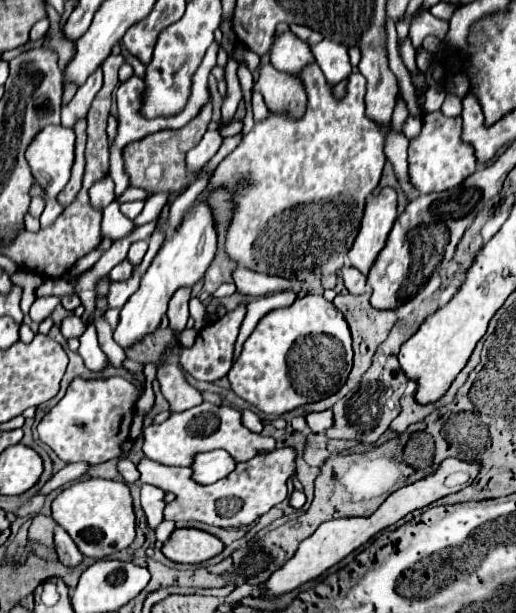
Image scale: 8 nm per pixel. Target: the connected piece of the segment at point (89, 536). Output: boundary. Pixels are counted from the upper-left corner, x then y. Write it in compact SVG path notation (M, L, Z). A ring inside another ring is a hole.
M103 478L79 480L51 502L51 516L73 538L79 552L91 558L105 558L127 548L135 540L133 502L129 488L123 482Z

